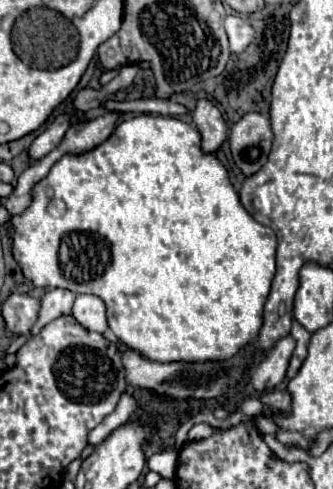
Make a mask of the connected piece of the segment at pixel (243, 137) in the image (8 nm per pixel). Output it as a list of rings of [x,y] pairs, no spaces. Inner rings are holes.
[[[247,113],[231,127],[231,155],[243,175],[253,175],[265,165],[271,141],[271,123],[261,113]]]

